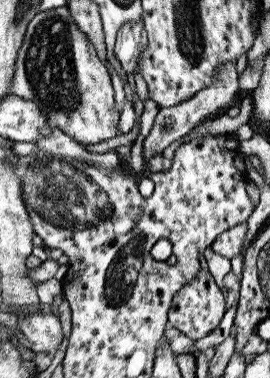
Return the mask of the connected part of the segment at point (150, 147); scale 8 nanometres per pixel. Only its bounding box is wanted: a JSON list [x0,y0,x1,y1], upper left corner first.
[141,60,241,164]

